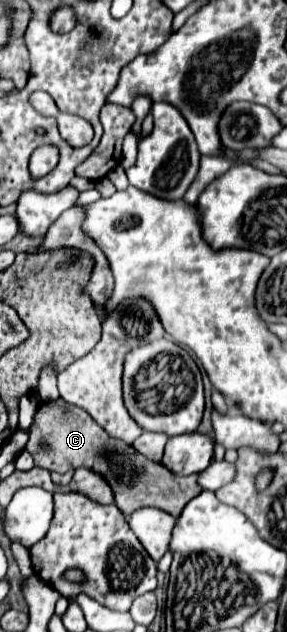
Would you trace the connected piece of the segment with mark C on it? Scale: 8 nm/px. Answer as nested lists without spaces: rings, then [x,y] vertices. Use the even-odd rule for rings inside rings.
[[[63,398],[39,404],[29,428],[27,449],[35,460],[35,466],[47,468],[51,472],[65,474],[71,468],[75,470],[83,466],[101,474],[113,490],[115,506],[125,516],[129,516],[137,508],[153,506],[177,518],[177,514],[181,514],[185,504],[201,492],[197,484],[197,474],[175,476],[163,464],[151,462],[143,454],[137,454],[133,446],[107,436],[105,430],[97,426],[97,422],[93,422],[93,418],[85,410],[67,404]],[[43,444],[49,444],[51,450],[45,450]]]

